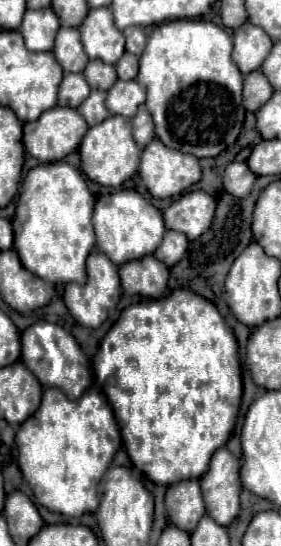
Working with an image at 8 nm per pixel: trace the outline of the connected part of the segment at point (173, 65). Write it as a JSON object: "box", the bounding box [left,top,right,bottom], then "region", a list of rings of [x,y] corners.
{"box":[138,20,244,158],"region":[[[172,20],[156,26],[148,36],[146,48],[140,56],[138,84],[146,88],[146,108],[152,114],[156,136],[174,150],[194,154],[196,158],[218,156],[222,150],[232,146],[244,124],[242,106],[242,74],[230,58],[232,38],[230,34],[206,20]]]}

